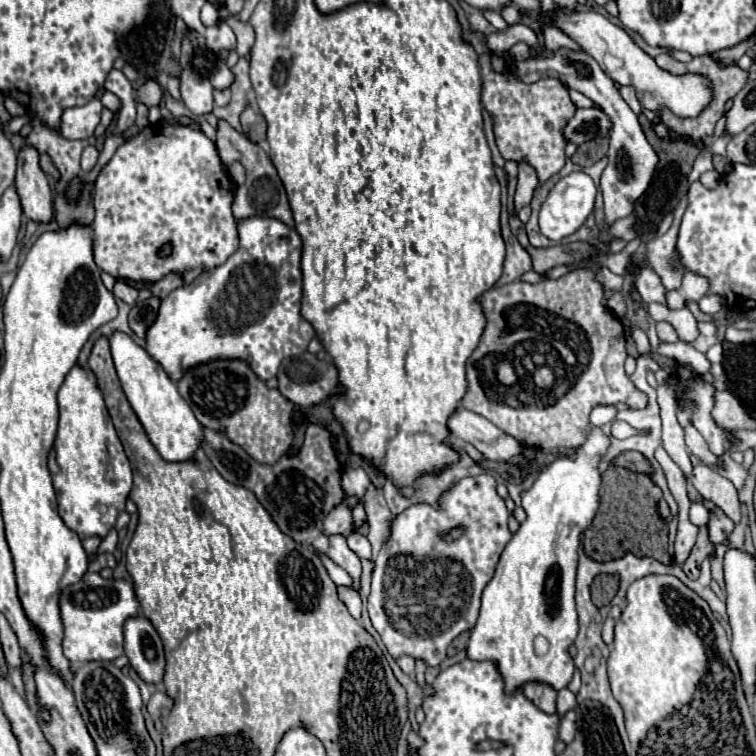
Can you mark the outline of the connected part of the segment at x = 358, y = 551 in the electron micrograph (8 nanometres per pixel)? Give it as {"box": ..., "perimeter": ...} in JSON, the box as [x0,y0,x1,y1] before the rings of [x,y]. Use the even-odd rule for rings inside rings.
{"box":[346,534,372,559],"perimeter":[[[350,534],[346,540],[348,540],[350,550],[352,550],[352,552],[354,552],[358,558],[365,557],[369,559],[371,557],[372,548],[366,536],[362,536],[362,534]]]}

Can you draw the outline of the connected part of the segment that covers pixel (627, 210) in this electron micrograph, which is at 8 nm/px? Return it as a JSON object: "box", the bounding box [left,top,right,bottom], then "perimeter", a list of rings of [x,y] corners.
{"box":[512,48,658,224],"perimeter":[[[558,48],[554,50],[552,56],[546,58],[536,58],[532,62],[516,62],[512,66],[512,74],[518,80],[524,80],[526,84],[532,84],[536,80],[542,80],[546,76],[558,78],[564,86],[582,92],[588,96],[596,106],[600,106],[612,120],[612,132],[610,132],[610,150],[608,150],[608,166],[602,172],[600,178],[600,190],[604,196],[604,222],[610,224],[618,218],[626,218],[634,212],[636,200],[646,192],[650,186],[650,180],[656,172],[658,156],[648,144],[642,126],[638,122],[638,116],[630,110],[630,106],[624,102],[620,96],[616,84],[612,82],[610,76],[600,68],[600,64],[588,56],[584,50],[568,50],[568,48]]]}

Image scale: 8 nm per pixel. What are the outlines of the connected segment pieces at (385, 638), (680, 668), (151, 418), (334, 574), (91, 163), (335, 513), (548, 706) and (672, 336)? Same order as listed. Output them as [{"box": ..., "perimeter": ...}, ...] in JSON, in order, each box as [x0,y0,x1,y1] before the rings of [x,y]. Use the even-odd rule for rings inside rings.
[{"box":[368,474,512,668],"perimeter":[[[492,474],[462,478],[450,488],[450,492],[444,494],[440,500],[440,510],[434,510],[428,504],[418,504],[394,518],[392,534],[376,558],[372,572],[372,592],[368,598],[370,620],[394,660],[406,654],[414,660],[424,660],[428,668],[436,668],[446,658],[446,650],[452,640],[458,634],[474,628],[482,590],[496,572],[496,560],[500,560],[504,544],[512,540],[508,518],[508,508],[496,492],[496,478]],[[454,526],[466,526],[466,532],[456,542],[448,544],[440,536]]]},{"box":[608,574,734,748],"perimeter":[[[652,574],[636,580],[628,592],[626,592],[626,608],[622,610],[620,620],[616,622],[616,638],[614,648],[608,658],[608,676],[612,684],[614,698],[620,702],[626,718],[626,732],[630,736],[630,742],[634,748],[640,746],[640,742],[646,738],[648,730],[656,724],[660,724],[666,716],[670,716],[676,708],[682,708],[692,700],[692,694],[706,674],[708,658],[706,650],[714,648],[718,650],[718,656],[724,664],[734,666],[732,654],[730,654],[730,640],[722,628],[722,624],[714,618],[710,606],[692,592],[682,580],[670,574]]]},{"box":[110,332,204,462],"perimeter":[[[116,332],[110,336],[112,358],[118,370],[118,378],[122,382],[124,394],[142,422],[150,442],[158,450],[158,454],[166,462],[192,462],[196,458],[198,448],[204,444],[204,426],[196,420],[190,406],[178,394],[176,384],[168,378],[168,374],[156,364],[142,346],[138,346],[130,336]]]},{"box":[316,552,352,586],"perimeter":[[[316,552],[320,558],[322,558],[322,564],[326,566],[326,570],[328,570],[328,574],[330,574],[330,578],[336,582],[336,584],[344,584],[344,586],[352,586],[352,578],[338,566],[338,564],[334,564],[328,556],[324,556],[324,552]]]},{"box":[82,146,98,172],"perimeter":[[[86,146],[82,152],[82,172],[90,172],[98,162],[98,150],[94,146]]]},{"box":[324,500,354,536],"perimeter":[[[344,500],[324,518],[324,536],[348,534],[352,530],[352,514],[348,510],[348,504],[354,504],[354,500]]]},{"box":[522,682,556,712],"perimeter":[[[530,682],[530,684],[524,684],[522,688],[524,696],[528,700],[532,700],[542,712],[556,712],[556,690],[552,690],[550,686],[544,686],[544,684],[536,684],[536,682]]]},{"box":[656,322,678,342],"perimeter":[[[656,322],[656,332],[662,342],[678,342],[676,330],[668,322]]]}]

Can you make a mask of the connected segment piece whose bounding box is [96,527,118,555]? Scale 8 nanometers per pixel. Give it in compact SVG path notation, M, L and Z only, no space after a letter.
M113 527L108 535L102 539L100 546L96 552L97 555L102 553L113 553L118 543L118 531Z

